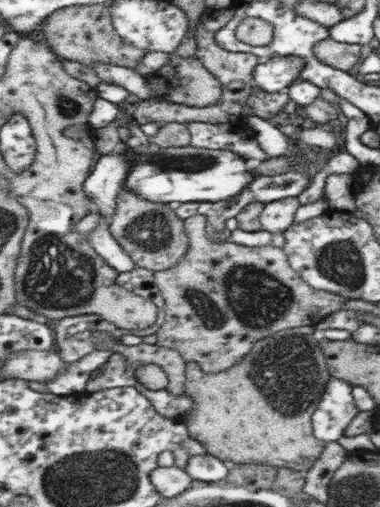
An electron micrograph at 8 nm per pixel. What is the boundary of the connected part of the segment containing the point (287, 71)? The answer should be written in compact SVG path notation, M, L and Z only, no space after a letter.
M276 56L260 61L254 67L253 80L265 93L280 93L280 90L299 80L304 67L304 58L300 56Z

